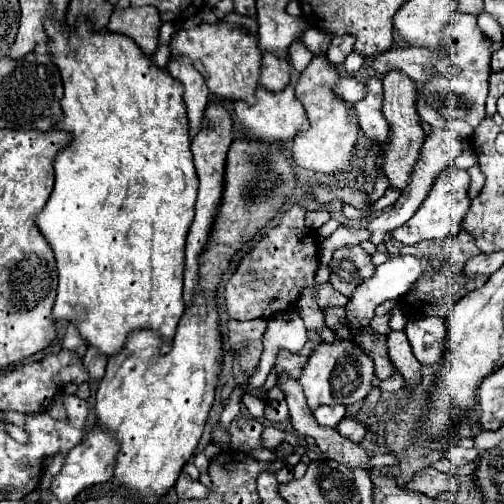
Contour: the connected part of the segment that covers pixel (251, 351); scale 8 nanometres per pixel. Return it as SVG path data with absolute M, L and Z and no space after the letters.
M256 318L248 322L238 322L230 320L228 322L228 340L230 340L230 350L236 354L236 360L248 376L254 374L260 356L262 356L262 338L266 332L266 320Z

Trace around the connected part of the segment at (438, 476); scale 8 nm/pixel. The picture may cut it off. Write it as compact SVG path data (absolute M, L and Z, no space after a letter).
M424 468L420 474L414 476L414 480L408 484L408 488L418 490L430 498L436 498L444 492L456 492L458 482L454 478L450 478L450 474L438 472L434 468Z

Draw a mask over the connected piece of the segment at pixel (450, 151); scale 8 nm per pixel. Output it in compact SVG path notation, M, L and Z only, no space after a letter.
M432 128L432 132L426 136L426 142L424 142L424 146L422 146L420 162L418 162L418 166L416 166L414 172L412 172L412 178L410 178L408 188L400 194L400 198L396 200L396 204L392 206L392 210L382 212L382 214L370 218L366 230L370 232L370 242L372 242L372 244L380 244L386 234L390 234L392 230L400 228L404 222L408 222L408 220L414 216L414 212L420 208L420 204L422 204L424 198L428 196L428 190L432 188L434 178L440 174L442 168L446 168L450 162L454 162L460 152L462 152L462 138L460 138L458 132L454 132L452 128Z

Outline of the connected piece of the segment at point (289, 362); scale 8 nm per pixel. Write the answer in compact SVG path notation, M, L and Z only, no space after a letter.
M280 350L278 356L276 356L276 374L278 378L282 376L288 376L288 378L298 378L304 364L308 362L308 356L302 356L302 354L294 354L294 352L288 352L288 350Z

